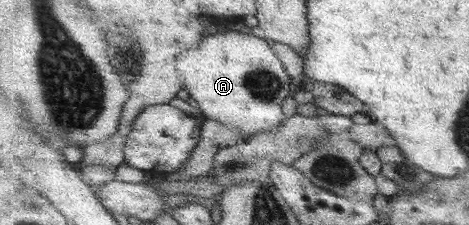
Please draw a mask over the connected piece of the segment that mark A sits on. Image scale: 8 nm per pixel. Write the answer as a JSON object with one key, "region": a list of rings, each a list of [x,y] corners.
{"region":[[[232,30],[219,36],[207,35],[198,48],[183,53],[178,59],[180,74],[186,90],[191,95],[191,102],[203,111],[205,118],[236,127],[251,136],[270,131],[272,127],[282,125],[287,119],[285,102],[293,93],[293,79],[285,71],[283,61],[275,55],[273,46],[269,45],[265,38]]]}

